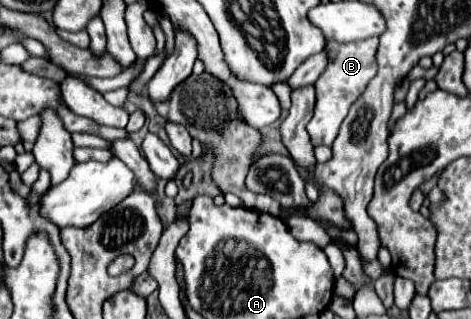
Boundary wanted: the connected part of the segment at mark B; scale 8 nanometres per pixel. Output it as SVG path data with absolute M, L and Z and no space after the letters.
M367 38L367 40L359 40L359 42L347 42L347 44L327 42L329 64L327 64L325 72L319 76L319 80L315 82L315 88L317 88L315 116L307 124L307 132L311 136L313 146L317 146L317 144L331 146L333 144L333 140L339 132L339 126L341 126L343 118L347 116L349 106L357 100L357 96L365 90L365 86L377 72L377 62L375 62L377 44L379 44L377 38Z

